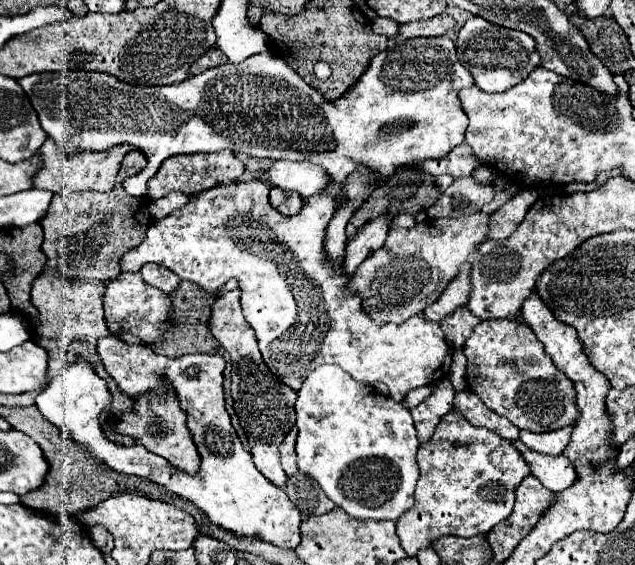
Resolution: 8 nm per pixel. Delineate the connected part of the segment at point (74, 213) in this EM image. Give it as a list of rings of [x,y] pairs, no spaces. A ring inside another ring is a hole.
[[[127,153],[121,163],[119,179],[115,181],[113,191],[55,195],[49,205],[49,211],[39,221],[45,231],[41,251],[45,253],[47,263],[31,287],[31,303],[39,311],[37,321],[31,323],[31,341],[47,349],[49,353],[47,383],[53,381],[53,377],[57,377],[63,369],[67,369],[67,365],[77,363],[79,357],[91,363],[95,373],[107,381],[111,403],[103,409],[101,421],[107,421],[111,413],[123,413],[123,409],[131,409],[131,397],[121,393],[117,389],[117,383],[105,373],[105,367],[97,355],[97,341],[111,335],[103,317],[105,281],[109,277],[115,277],[117,271],[121,271],[121,257],[143,241],[145,231],[153,223],[147,211],[149,199],[131,197],[121,185],[125,177],[135,175],[145,165],[147,159],[143,153]]]

